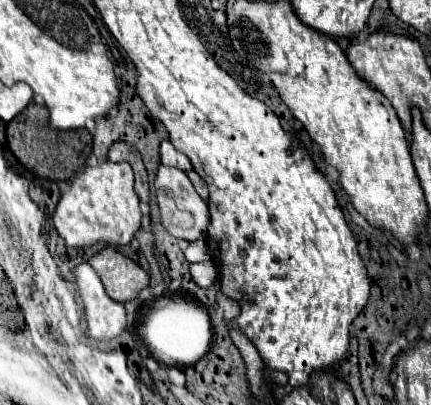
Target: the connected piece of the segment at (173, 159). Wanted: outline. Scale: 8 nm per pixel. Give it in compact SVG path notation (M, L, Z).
M162 143L160 145L160 159L162 159L162 165L168 165L168 167L178 167L182 171L190 171L192 165L190 165L190 159L176 151L172 143Z

